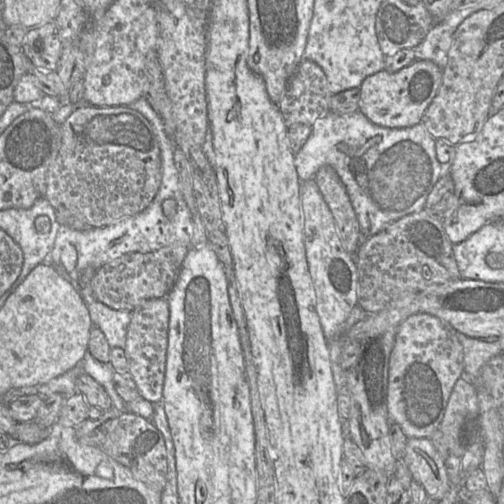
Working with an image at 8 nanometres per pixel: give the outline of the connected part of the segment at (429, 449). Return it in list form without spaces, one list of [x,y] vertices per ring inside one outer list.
[[[408,439],[402,462],[408,467],[413,481],[418,482],[436,501],[450,489],[444,460],[429,439]]]

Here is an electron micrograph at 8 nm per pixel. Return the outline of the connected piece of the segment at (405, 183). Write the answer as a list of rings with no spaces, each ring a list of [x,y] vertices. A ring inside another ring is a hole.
[[[361,112],[349,113],[338,115],[334,113],[328,113],[325,117],[319,118],[315,121],[315,123],[311,126],[312,131],[309,135],[307,141],[299,150],[299,152],[295,155],[294,165],[297,172],[297,175],[301,182],[313,179],[318,172],[318,170],[323,166],[331,166],[338,174],[342,183],[344,184],[348,196],[350,198],[351,204],[357,216],[357,220],[359,222],[360,231],[363,238],[369,238],[374,236],[385,228],[387,228],[391,223],[396,220],[414,213],[424,210],[425,203],[429,193],[431,192],[434,185],[437,181],[446,173],[446,166],[441,164],[436,157],[436,149],[435,149],[435,139],[430,135],[427,129],[422,125],[422,123],[418,123],[412,127],[407,128],[386,128],[378,126],[372,123],[364,114]]]

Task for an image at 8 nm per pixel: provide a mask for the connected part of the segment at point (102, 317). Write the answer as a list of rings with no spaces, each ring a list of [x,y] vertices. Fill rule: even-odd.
[[[78,286],[78,292],[88,308],[93,325],[103,332],[110,348],[124,349],[131,312],[115,310],[99,302],[92,294],[90,286],[82,289]]]

